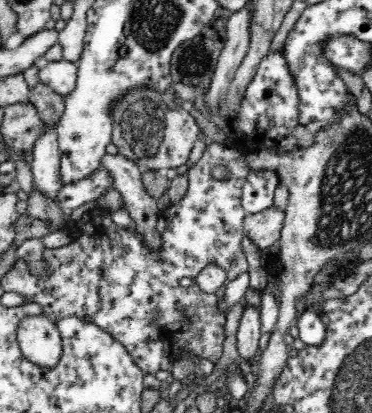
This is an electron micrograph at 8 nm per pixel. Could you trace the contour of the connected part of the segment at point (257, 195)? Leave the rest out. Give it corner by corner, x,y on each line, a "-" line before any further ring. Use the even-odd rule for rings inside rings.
251,170
242,189
242,206
246,214
257,214
273,206
278,174
271,170

